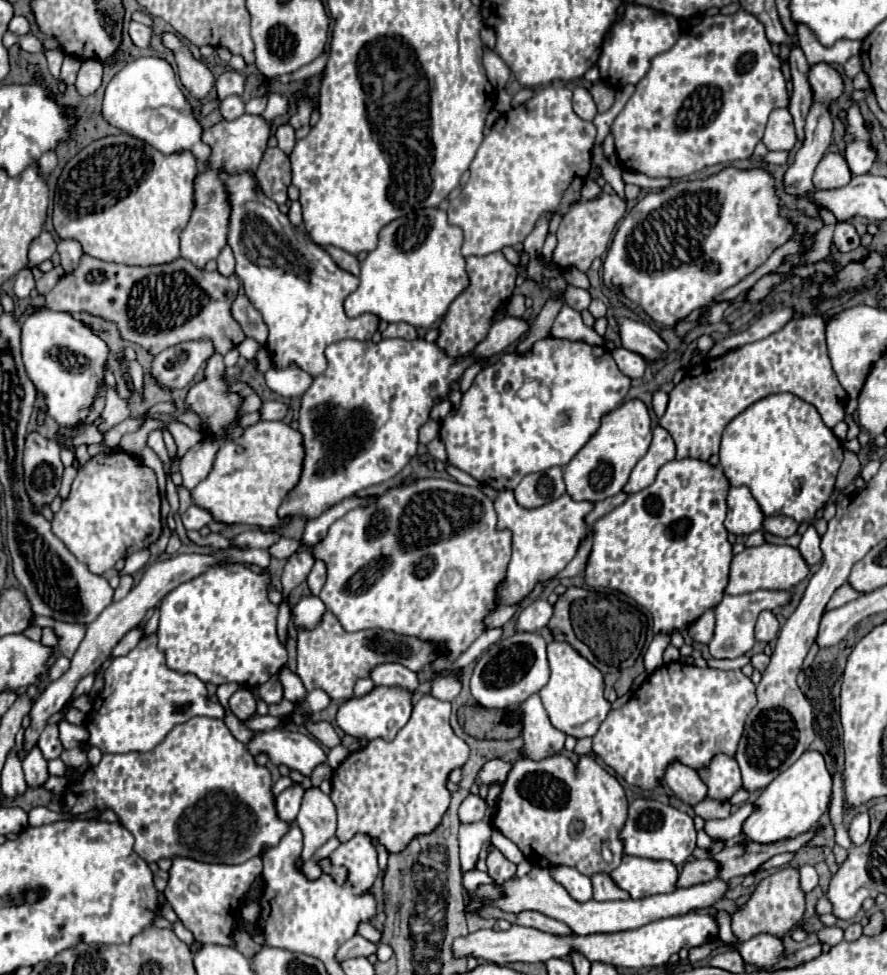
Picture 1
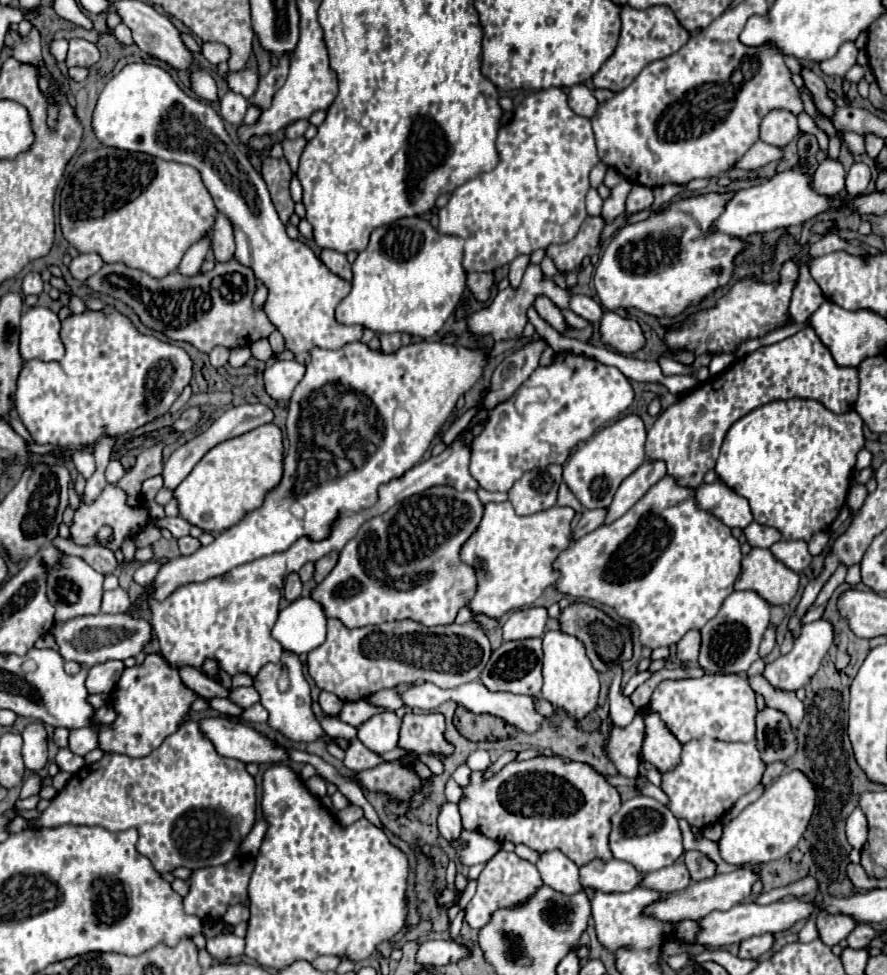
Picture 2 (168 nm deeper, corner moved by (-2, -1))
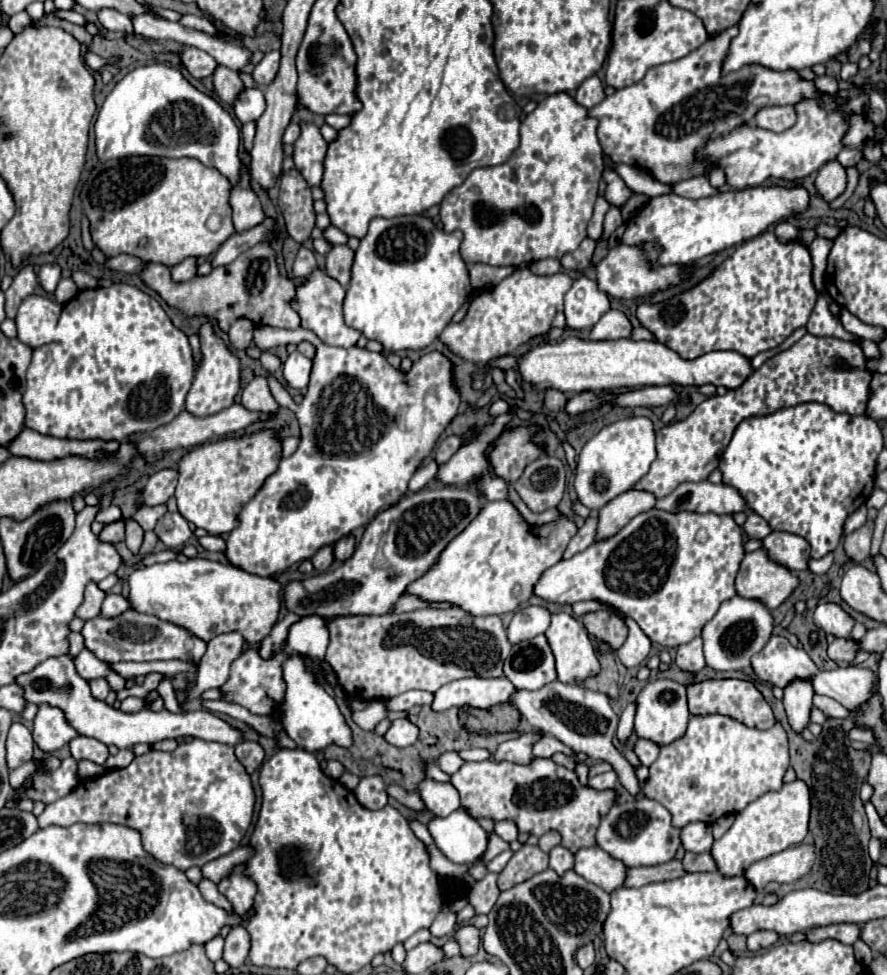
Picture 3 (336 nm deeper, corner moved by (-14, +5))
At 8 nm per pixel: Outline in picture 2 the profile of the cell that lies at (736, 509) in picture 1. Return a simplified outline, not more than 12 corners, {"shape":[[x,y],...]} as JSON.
{"shape":[[721,480],[701,484],[697,504],[729,528],[753,522],[743,496]]}

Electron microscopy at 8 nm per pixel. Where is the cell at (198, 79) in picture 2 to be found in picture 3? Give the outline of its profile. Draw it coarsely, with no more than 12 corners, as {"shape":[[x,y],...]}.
{"shape":[[185,46],[179,56],[197,80],[211,76],[217,62],[207,52]]}

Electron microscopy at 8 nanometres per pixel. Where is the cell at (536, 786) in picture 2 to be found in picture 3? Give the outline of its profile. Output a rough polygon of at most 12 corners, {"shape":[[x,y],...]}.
{"shape":[[549,758],[465,762],[449,782],[479,818],[595,846],[613,790]]}

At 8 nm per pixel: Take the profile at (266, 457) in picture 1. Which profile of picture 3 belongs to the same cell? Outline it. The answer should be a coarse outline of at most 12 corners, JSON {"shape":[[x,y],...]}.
{"shape":[[271,430],[193,448],[177,464],[179,514],[229,534],[277,470]]}

